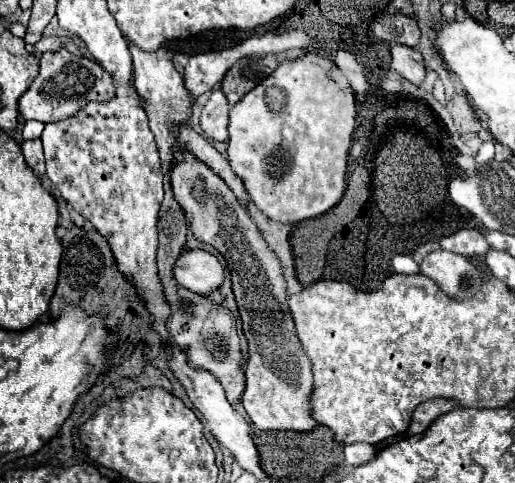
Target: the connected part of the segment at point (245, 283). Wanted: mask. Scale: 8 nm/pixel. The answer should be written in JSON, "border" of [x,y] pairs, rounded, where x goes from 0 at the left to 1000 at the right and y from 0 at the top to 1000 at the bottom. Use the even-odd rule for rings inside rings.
{"border":[[[355,319],[355,327],[336,340],[332,381],[371,464],[375,489],[429,522],[449,563],[472,692],[483,708],[472,812],[476,853],[499,890],[604,894],[616,882],[604,861],[604,745],[596,745],[581,700],[573,700],[573,667],[561,646],[557,584],[542,534],[522,513],[480,435],[460,418],[456,402],[417,356],[394,344],[394,335]]]}

